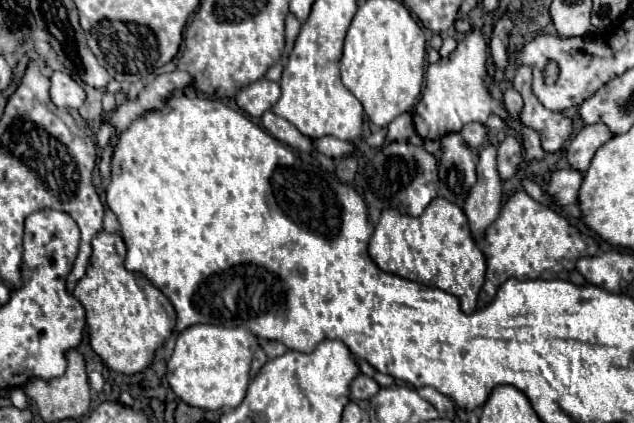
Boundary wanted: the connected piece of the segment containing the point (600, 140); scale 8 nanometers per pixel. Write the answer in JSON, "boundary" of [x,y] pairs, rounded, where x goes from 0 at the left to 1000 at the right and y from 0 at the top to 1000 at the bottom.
{"boundary":[[[923,296],[897,338],[894,348],[894,385],[901,400],[923,409],[942,348],[948,348],[954,333],[961,333],[967,324],[967,314],[951,296]]]}

